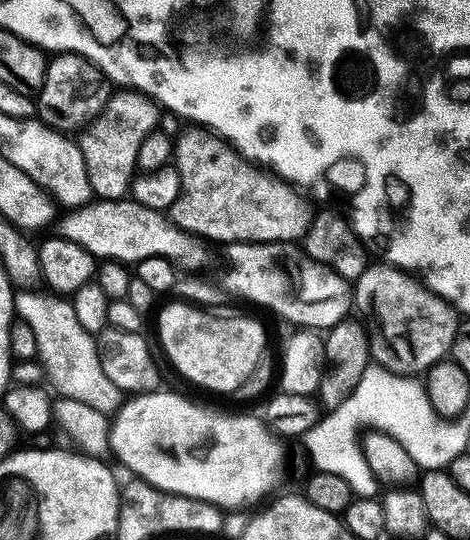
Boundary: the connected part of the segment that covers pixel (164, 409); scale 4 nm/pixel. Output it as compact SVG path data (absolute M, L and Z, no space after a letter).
M166 388L128 397L110 423L110 451L119 457L125 469L135 473L132 475L136 479L170 494L212 502L228 511L238 506L251 506L254 502L262 503L268 497L266 494L283 478L283 461L287 458L283 445L284 439L262 417L210 410Z

